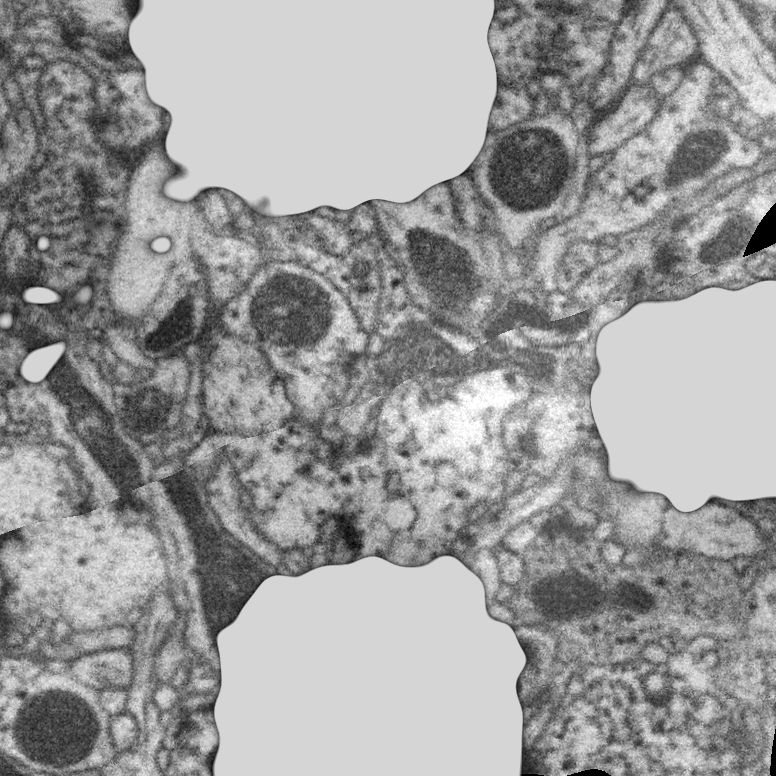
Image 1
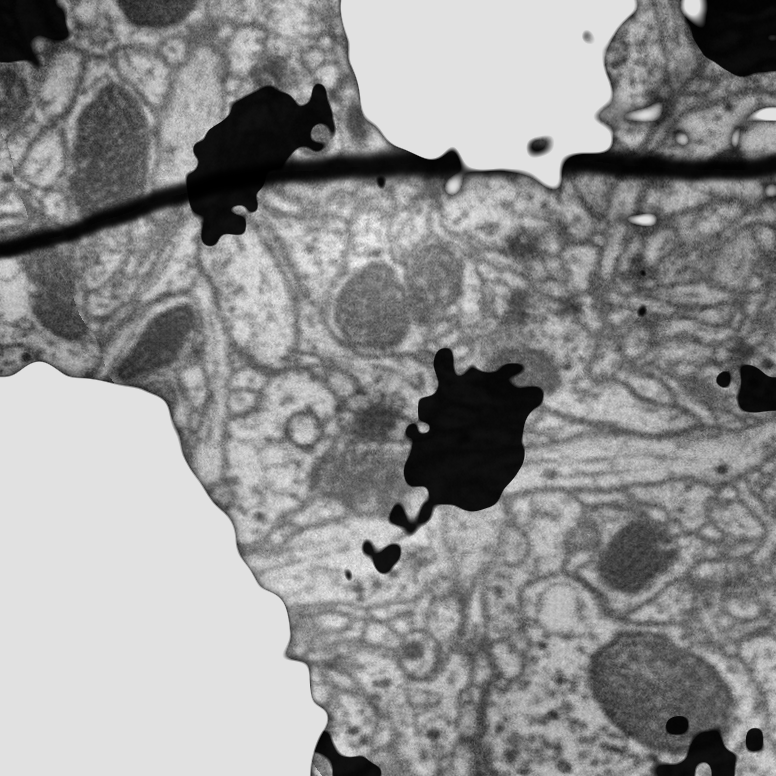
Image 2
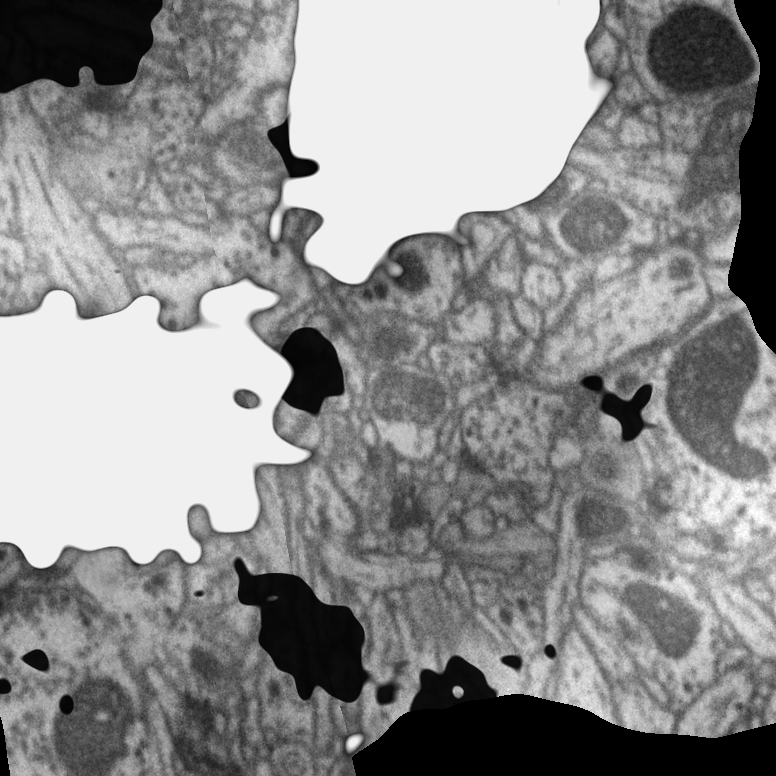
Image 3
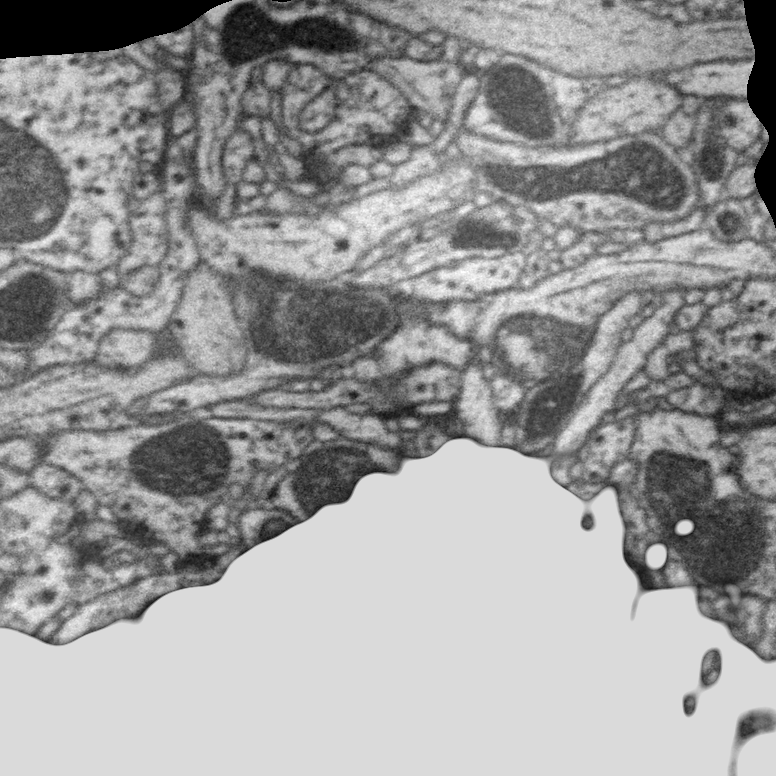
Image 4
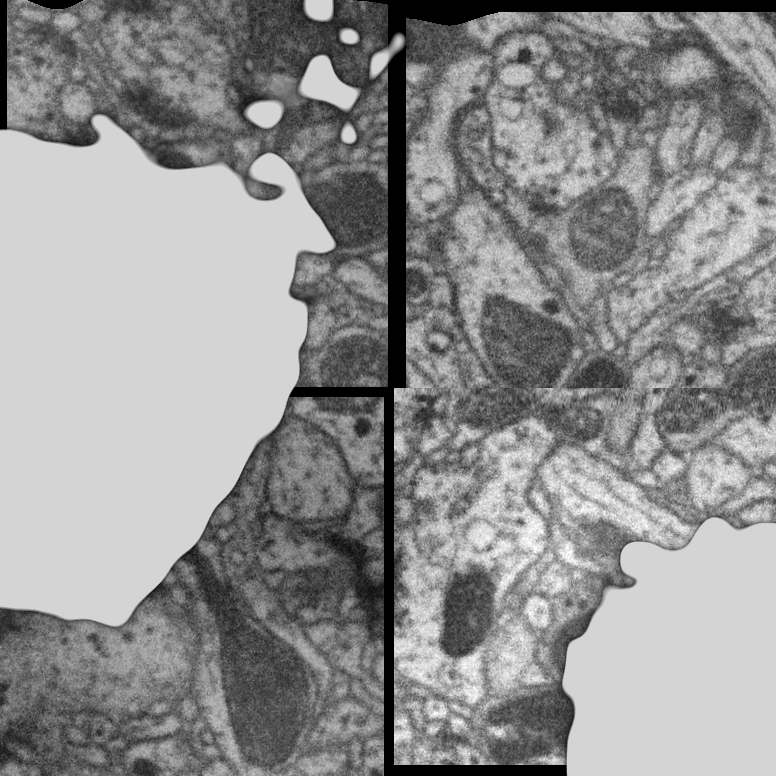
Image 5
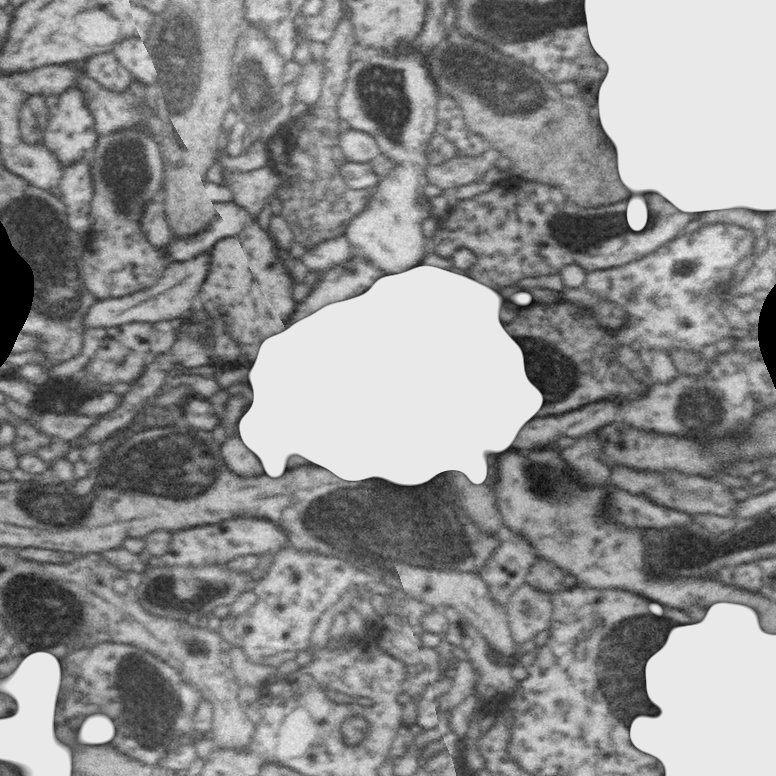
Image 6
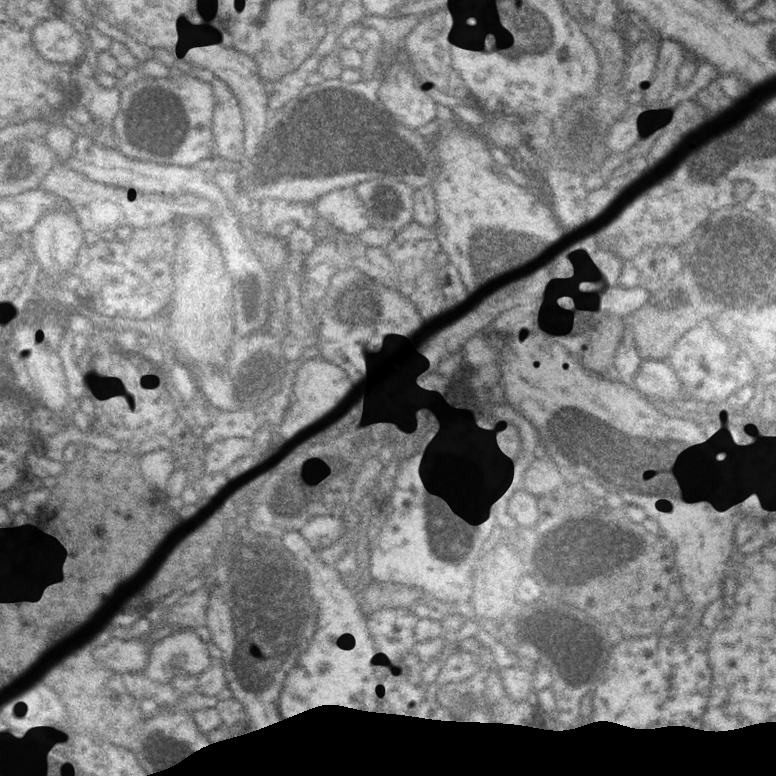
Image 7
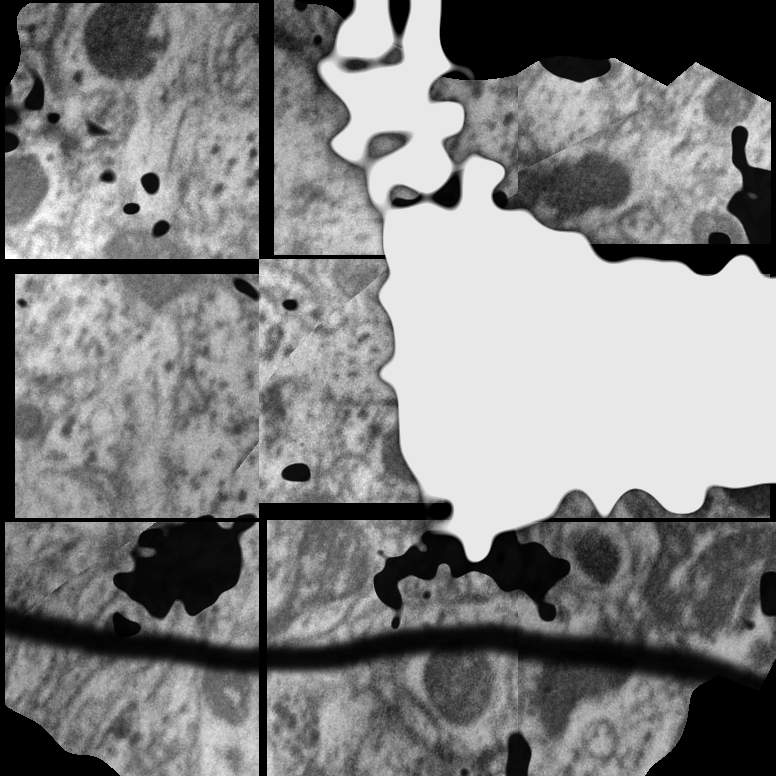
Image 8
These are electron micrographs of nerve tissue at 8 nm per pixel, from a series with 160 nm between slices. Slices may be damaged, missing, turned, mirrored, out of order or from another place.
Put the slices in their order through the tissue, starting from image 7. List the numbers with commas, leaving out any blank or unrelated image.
7, 5, 1, 8, 3, 2, 4, 6

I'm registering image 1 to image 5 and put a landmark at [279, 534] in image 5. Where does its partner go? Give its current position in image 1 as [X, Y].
[254, 448]

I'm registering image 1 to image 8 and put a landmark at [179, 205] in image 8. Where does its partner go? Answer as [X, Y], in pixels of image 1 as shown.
[186, 608]

